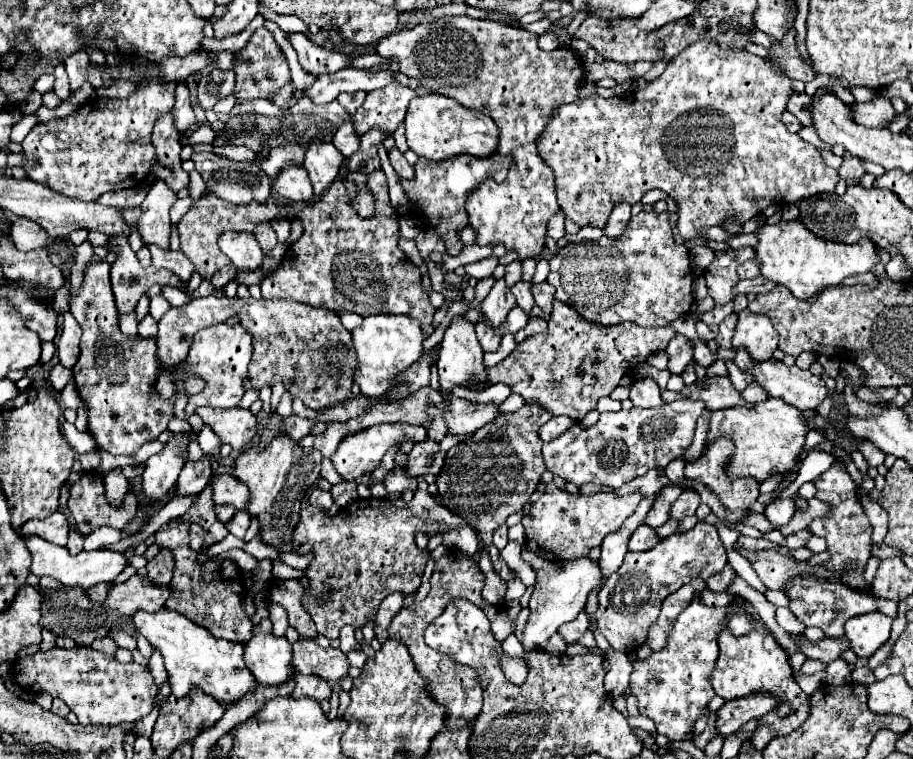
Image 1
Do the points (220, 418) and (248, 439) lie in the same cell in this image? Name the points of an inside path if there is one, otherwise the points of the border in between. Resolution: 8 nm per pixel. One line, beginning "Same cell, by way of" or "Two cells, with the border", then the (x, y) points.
Same cell, by way of (235, 430)

